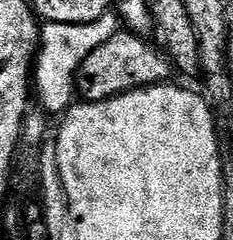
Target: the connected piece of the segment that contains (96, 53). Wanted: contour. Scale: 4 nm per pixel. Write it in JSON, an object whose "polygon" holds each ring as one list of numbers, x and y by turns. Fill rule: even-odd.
{"polygon":[[119,29,91,53,77,69,75,91,84,102,98,103,113,99,116,95,125,95,128,91,137,91,141,87,156,87,164,84,171,72,171,63,162,56,140,34,128,29]]}

